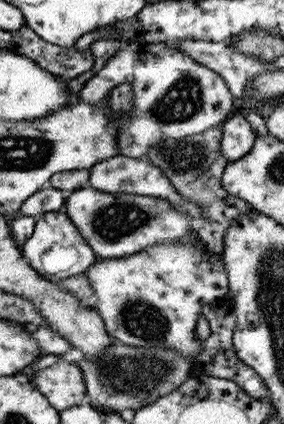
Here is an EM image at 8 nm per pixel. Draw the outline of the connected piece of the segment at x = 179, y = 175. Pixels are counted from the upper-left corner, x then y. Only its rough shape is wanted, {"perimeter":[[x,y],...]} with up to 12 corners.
{"perimeter":[[220,125],[143,156],[200,208],[190,227],[215,254],[252,207],[227,194]]}

